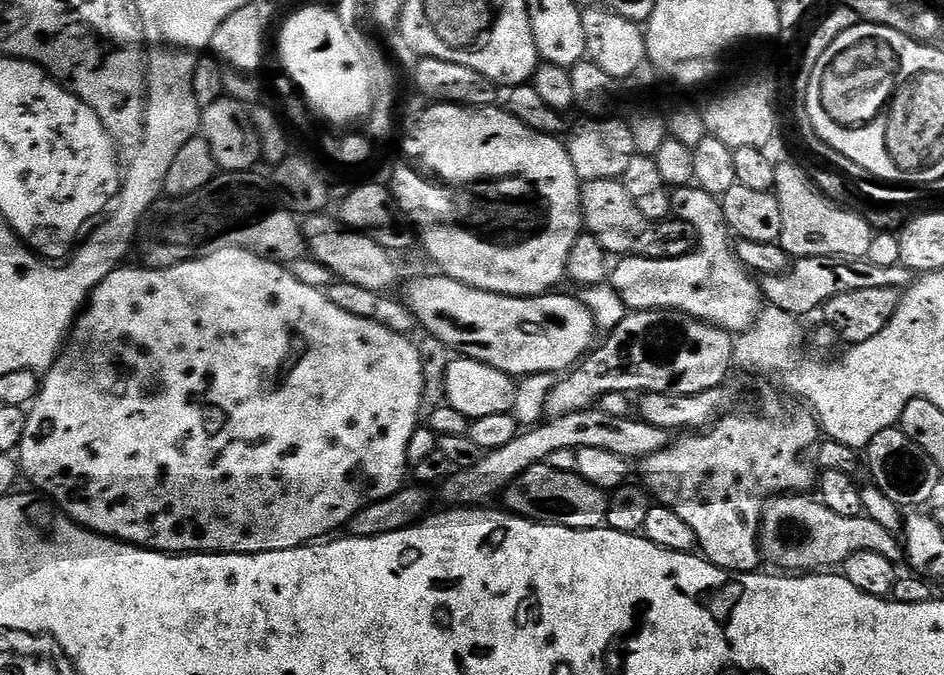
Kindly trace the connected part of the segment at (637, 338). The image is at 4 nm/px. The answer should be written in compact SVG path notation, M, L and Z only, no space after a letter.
M667 308L629 311L603 339L601 348L593 347L579 364L557 379L545 400L545 417L586 410L611 392L657 392L683 396L702 394L721 387L728 371L734 368L733 333Z

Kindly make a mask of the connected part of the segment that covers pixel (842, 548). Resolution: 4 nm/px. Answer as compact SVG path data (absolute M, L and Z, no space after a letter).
M785 494L783 496L773 496L764 505L764 516L760 519L760 551L763 559L772 564L777 564L777 569L788 574L816 574L821 570L832 570L835 566L843 565L850 554L856 554L862 550L874 550L876 554L882 554L882 558L890 558L893 562L900 562L905 559L906 553L901 541L892 536L890 531L880 526L878 522L862 516L843 516L834 514L818 498L811 500L808 494Z

